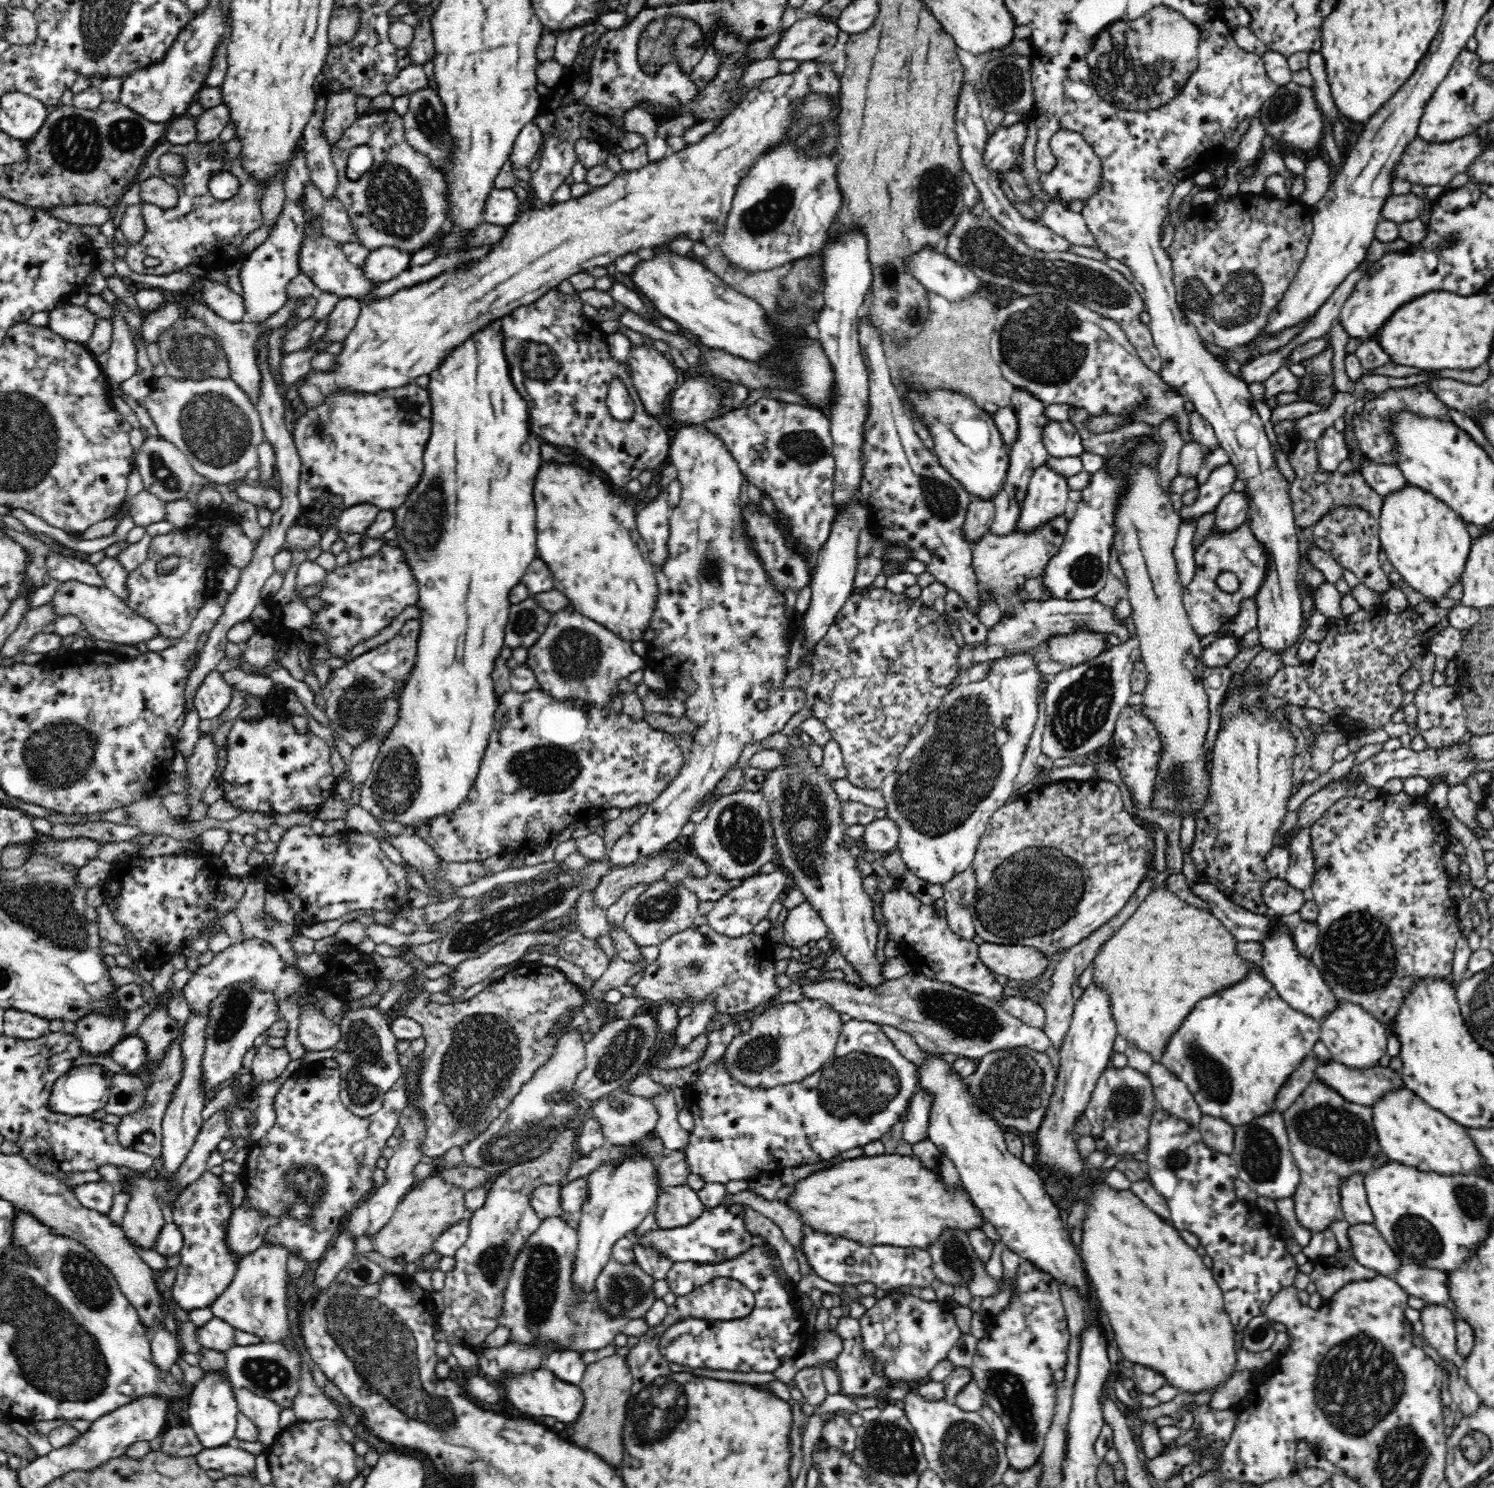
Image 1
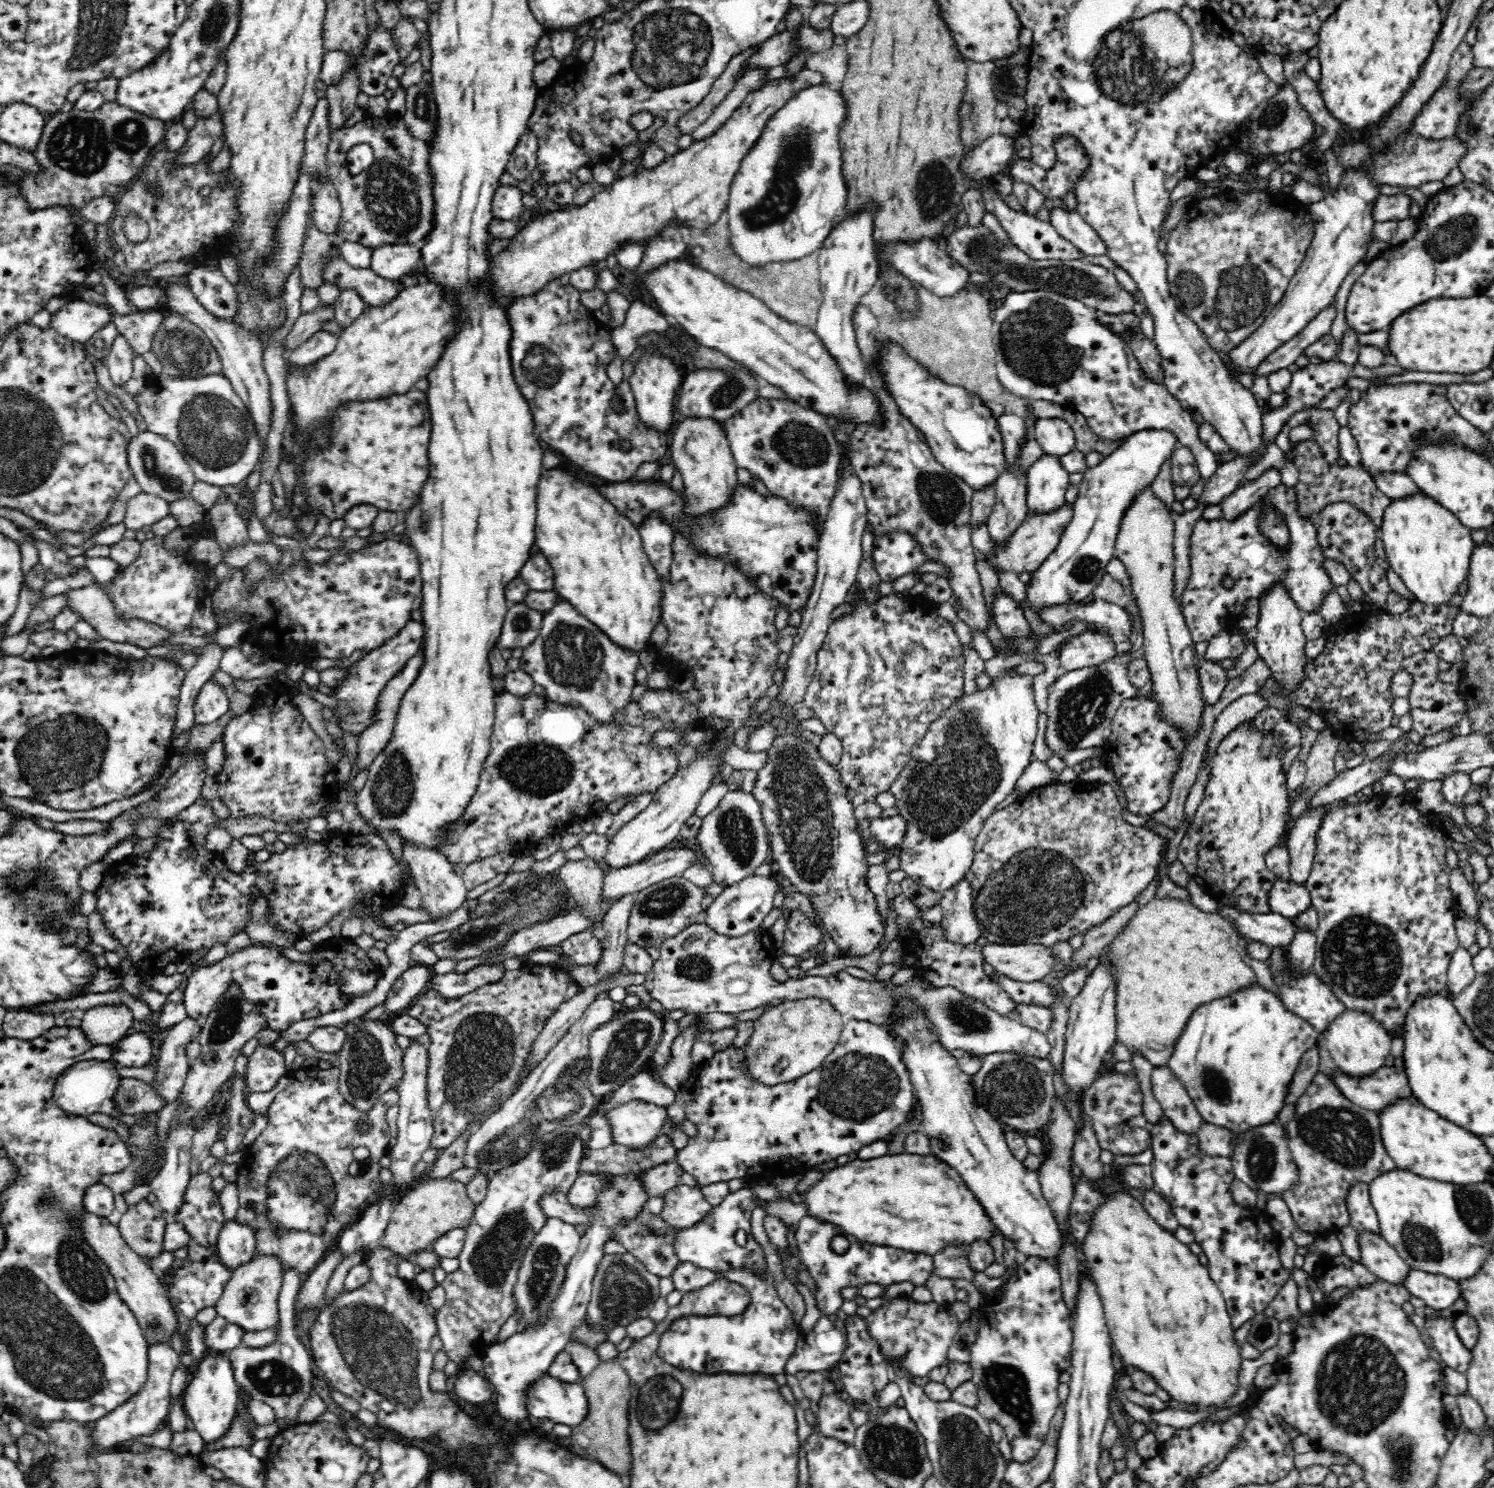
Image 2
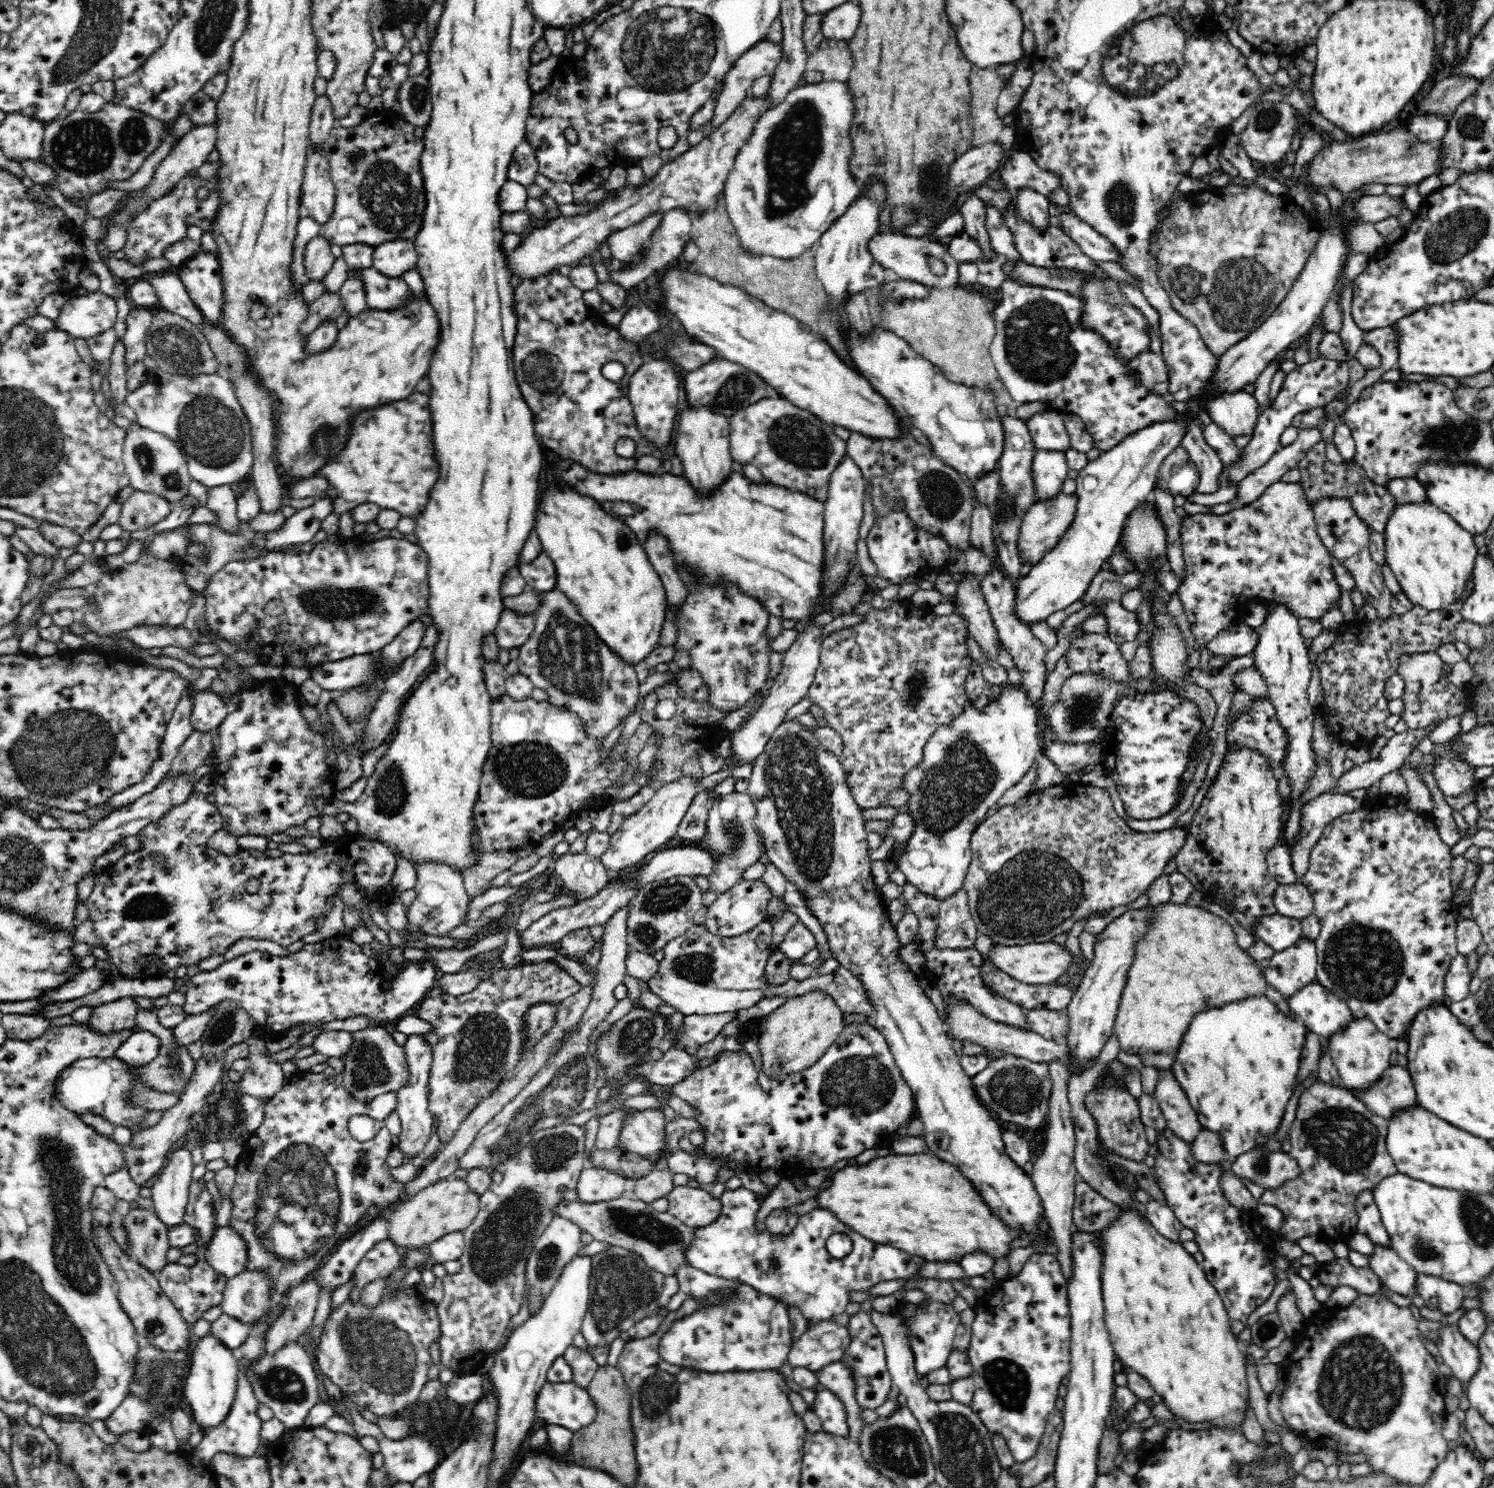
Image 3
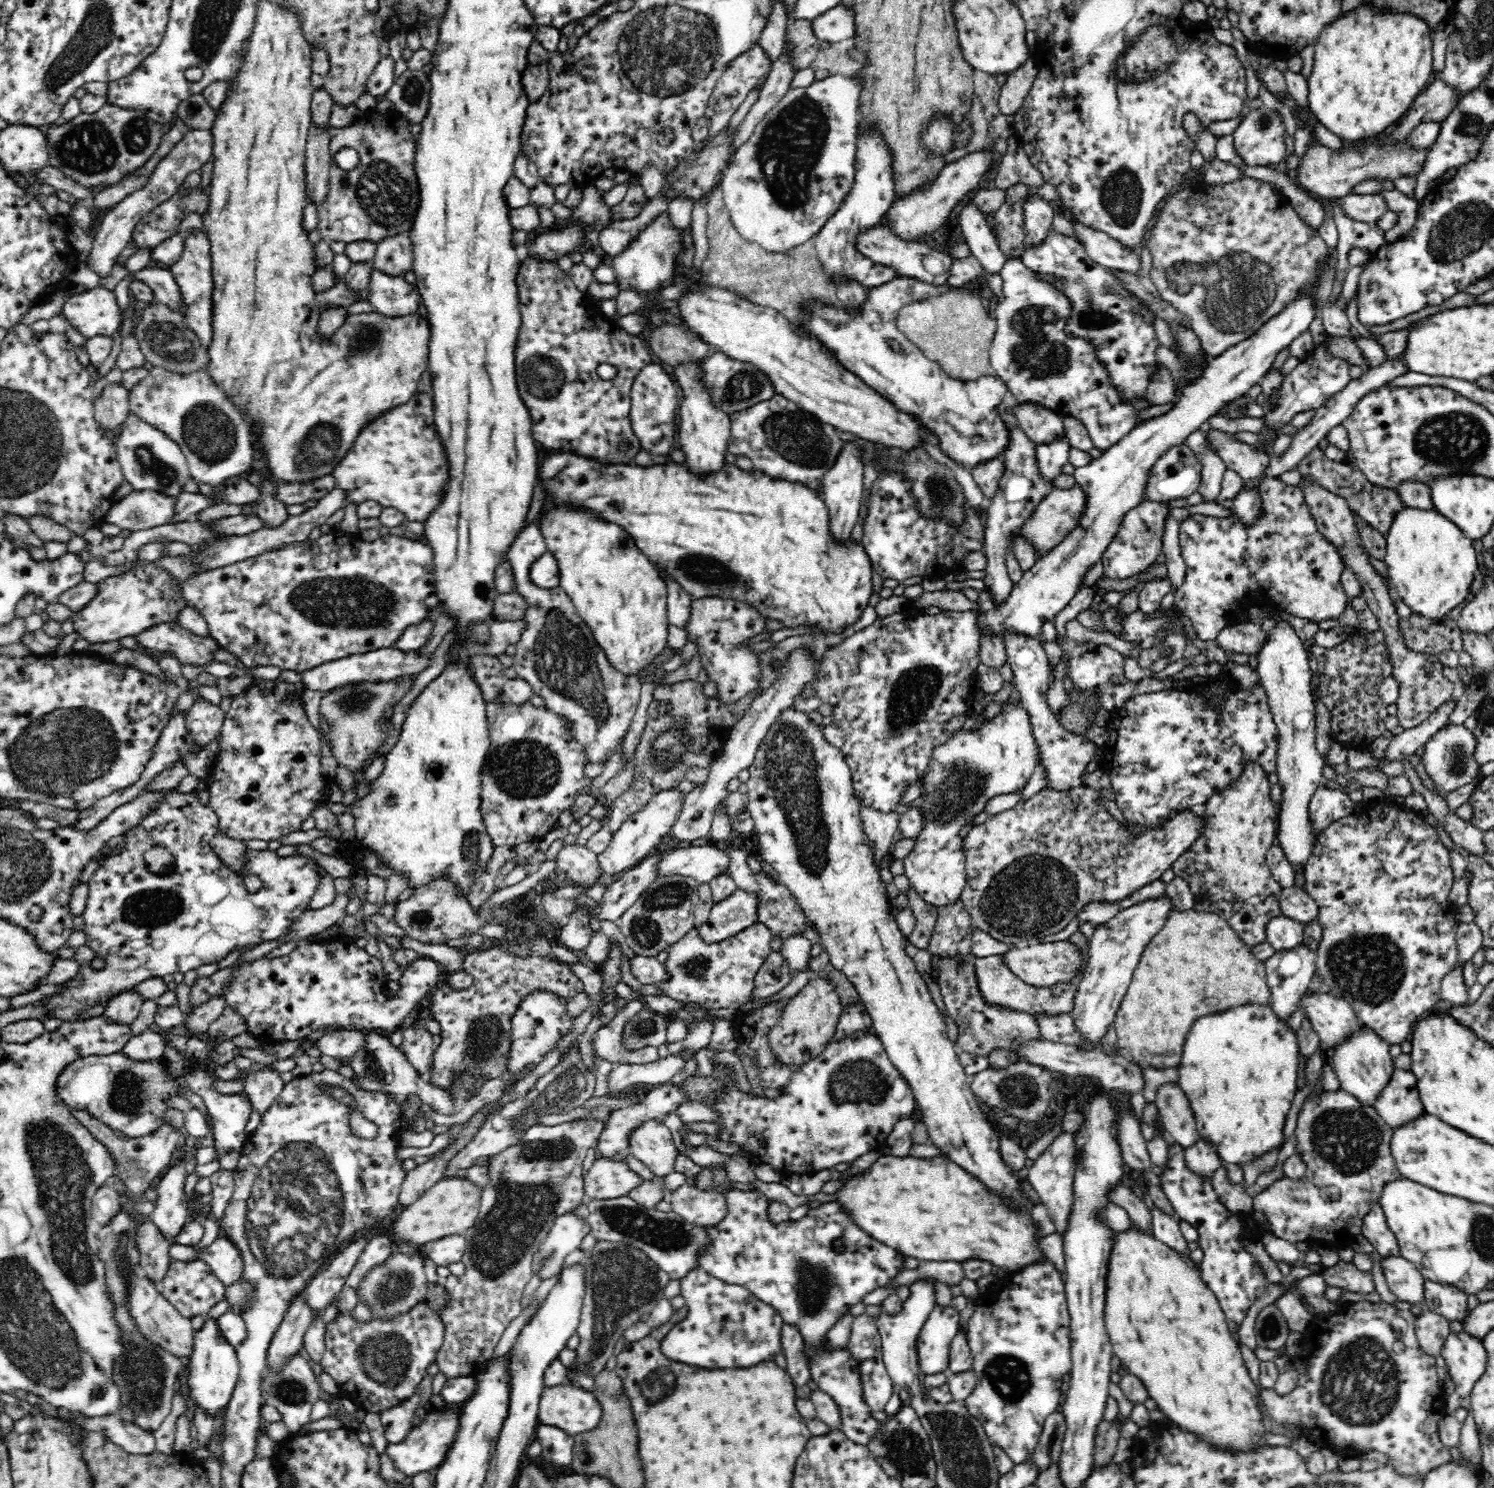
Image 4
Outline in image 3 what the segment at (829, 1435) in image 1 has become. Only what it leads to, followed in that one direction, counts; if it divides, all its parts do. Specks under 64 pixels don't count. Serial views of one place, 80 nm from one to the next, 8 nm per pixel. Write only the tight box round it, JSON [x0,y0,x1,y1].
[811,1388,854,1439]

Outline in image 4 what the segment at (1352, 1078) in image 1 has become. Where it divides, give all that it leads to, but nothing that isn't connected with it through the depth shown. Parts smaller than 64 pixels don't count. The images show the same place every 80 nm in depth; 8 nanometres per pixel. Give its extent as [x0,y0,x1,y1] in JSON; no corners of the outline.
[1371,1068,1424,1128]

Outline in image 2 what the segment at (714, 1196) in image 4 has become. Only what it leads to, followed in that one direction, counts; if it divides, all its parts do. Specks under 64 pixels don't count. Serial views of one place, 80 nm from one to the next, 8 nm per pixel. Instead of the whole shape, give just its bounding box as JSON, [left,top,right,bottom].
[659,1184,712,1228]

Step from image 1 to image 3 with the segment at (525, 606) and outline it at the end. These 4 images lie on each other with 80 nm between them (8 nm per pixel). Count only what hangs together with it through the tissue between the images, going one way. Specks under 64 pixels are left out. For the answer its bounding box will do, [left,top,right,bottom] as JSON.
[496,609,536,650]

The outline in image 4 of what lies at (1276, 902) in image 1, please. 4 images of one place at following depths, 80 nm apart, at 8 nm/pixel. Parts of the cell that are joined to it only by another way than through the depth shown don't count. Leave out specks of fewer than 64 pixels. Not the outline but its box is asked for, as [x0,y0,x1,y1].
[1278,886,1318,924]

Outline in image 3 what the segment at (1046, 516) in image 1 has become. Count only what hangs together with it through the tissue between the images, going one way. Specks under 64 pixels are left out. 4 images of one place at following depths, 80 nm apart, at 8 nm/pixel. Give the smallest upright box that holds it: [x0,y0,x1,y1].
[1032,450,1068,502]

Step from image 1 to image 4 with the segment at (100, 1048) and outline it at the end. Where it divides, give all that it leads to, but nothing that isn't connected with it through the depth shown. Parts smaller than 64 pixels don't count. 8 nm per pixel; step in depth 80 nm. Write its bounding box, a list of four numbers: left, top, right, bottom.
[101,992,143,1026]

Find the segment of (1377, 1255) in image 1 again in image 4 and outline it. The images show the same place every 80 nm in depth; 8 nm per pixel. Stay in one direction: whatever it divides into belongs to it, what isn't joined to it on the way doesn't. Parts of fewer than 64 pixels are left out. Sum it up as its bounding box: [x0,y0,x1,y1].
[1380,1255,1424,1305]

